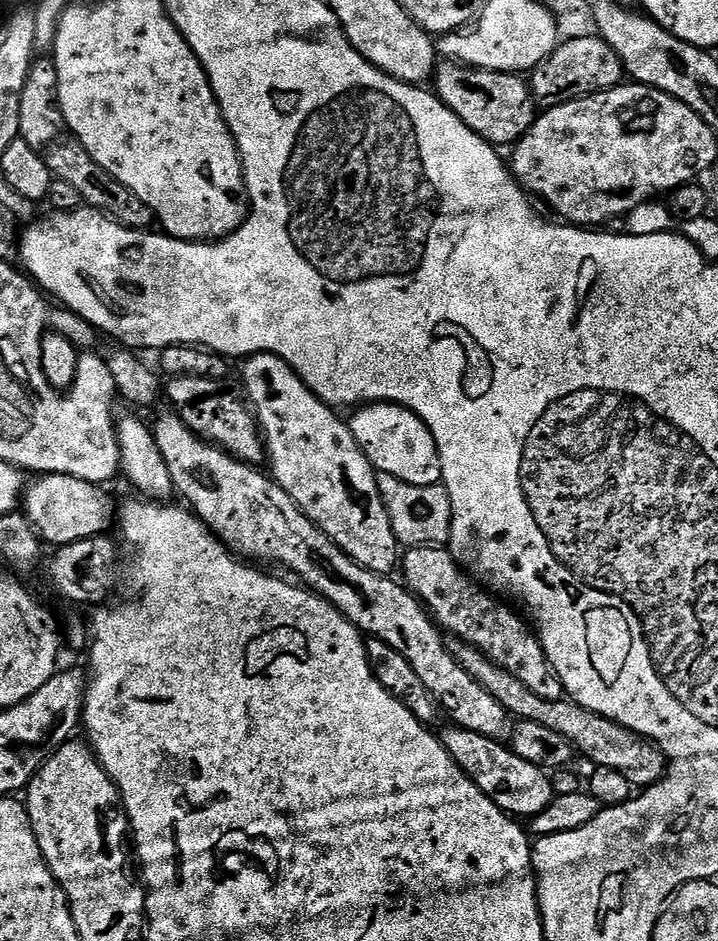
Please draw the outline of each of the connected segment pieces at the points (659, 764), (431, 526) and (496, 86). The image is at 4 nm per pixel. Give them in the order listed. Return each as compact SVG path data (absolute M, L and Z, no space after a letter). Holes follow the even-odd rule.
M460 642L457 645L457 648L454 648L456 661L466 670L466 674L470 674L470 678L474 678L482 687L490 690L490 694L494 694L498 702L502 702L509 717L539 722L557 734L562 734L562 738L566 738L577 753L581 757L585 756L592 766L618 770L618 774L622 774L622 778L626 778L626 782L630 782L633 789L649 788L664 777L666 761L657 744L594 710L586 710L571 698L563 700L538 698L538 694L530 690L528 684L523 684L515 673L508 671L507 667L489 660L471 644Z
M377 472L376 481L394 534L405 549L444 546L449 543L452 535L452 503L444 487L440 484L410 486L385 472ZM420 509L424 510L424 514Z
M444 60L437 63L434 69L435 80L434 95L488 144L515 145L536 121L538 105L532 99L529 81L523 75L514 72L491 72L458 64L455 60Z

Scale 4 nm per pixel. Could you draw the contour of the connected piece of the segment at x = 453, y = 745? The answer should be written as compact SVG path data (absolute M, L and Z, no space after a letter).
M448 726L445 732L439 733L440 741L446 746L450 758L458 762L458 766L472 781L513 818L531 818L537 816L550 806L554 795L552 780L545 769L534 766L534 762L526 762L526 758L518 758L507 743L500 740L491 740L482 734L474 734L474 730Z

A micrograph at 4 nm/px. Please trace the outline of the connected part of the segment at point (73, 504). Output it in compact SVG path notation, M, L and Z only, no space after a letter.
M57 472L44 474L33 480L36 481L33 484L31 481L30 487L25 491L22 511L45 545L59 546L88 540L91 536L105 535L111 524L113 527L118 508L115 503L112 505L111 498L103 492L105 489L101 485Z

